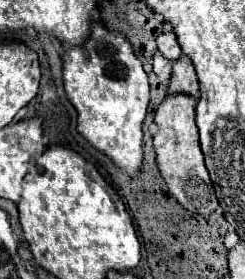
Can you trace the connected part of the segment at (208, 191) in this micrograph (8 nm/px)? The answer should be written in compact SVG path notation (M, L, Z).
M169 93L155 111L157 131L153 135L153 147L157 153L157 167L171 191L171 195L189 211L209 217L217 209L217 197L209 171L203 161L203 151L199 143L199 131L195 125L195 105L197 101L187 93Z

